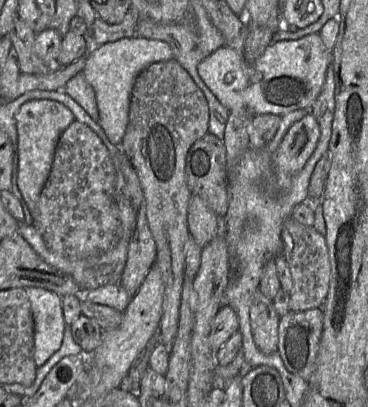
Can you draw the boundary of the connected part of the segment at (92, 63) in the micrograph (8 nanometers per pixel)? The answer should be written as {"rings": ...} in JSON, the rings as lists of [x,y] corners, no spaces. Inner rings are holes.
{"rings":[[[138,36],[101,45],[87,56],[82,73],[96,94],[98,124],[113,145],[120,146],[123,141],[129,121],[131,92],[138,74],[153,63],[173,59],[174,54],[167,43]]]}

